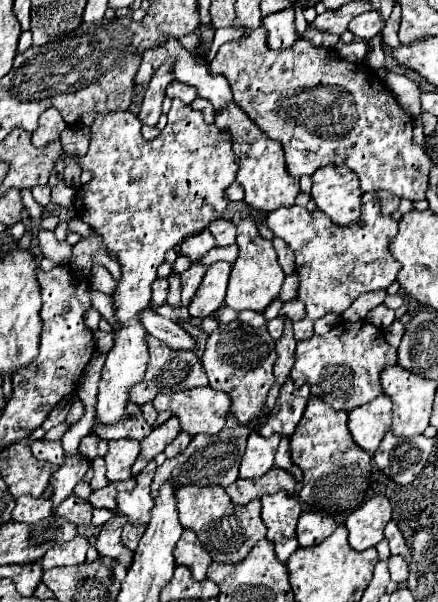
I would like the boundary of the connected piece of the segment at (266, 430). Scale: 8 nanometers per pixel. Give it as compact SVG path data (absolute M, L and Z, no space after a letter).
M291 381L283 383L283 389L279 389L277 403L261 429L263 437L269 437L271 433L281 433L281 435L291 435L295 431L295 423L299 423L305 405L309 399L309 389L307 387L295 387Z

